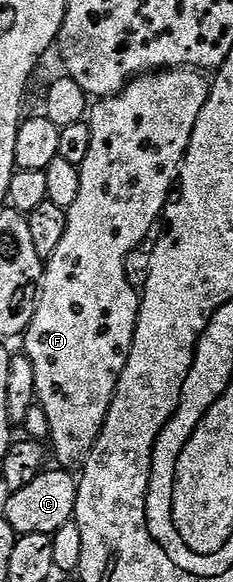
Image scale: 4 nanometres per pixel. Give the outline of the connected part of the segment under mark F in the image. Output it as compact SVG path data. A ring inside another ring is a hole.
M182 68L180 70L162 70L160 72L150 72L142 74L128 82L120 94L112 98L102 98L92 107L87 121L91 128L91 152L87 152L87 160L83 160L80 166L81 179L79 180L79 196L75 204L71 204L68 210L69 223L67 232L63 232L63 241L59 248L47 260L45 276L39 287L39 297L37 300L37 311L31 320L31 324L23 335L23 353L31 360L35 368L35 388L37 389L37 402L47 412L47 424L49 425L48 441L53 442L51 454L58 458L60 465L65 468L80 467L89 453L93 451L93 446L97 442L98 436L105 423L107 412L113 403L113 397L117 391L117 385L121 379L123 368L127 368L127 360L131 356L131 348L135 340L135 328L137 327L137 317L141 307L141 294L129 283L129 274L125 271L125 261L129 258L129 253L148 236L153 230L153 225L165 213L165 207L174 193L179 182L181 164L185 160L185 153L191 140L191 132L195 132L195 120L199 120L199 112L203 112L203 104L207 104L209 99L209 88L211 82L202 71L192 68Z

